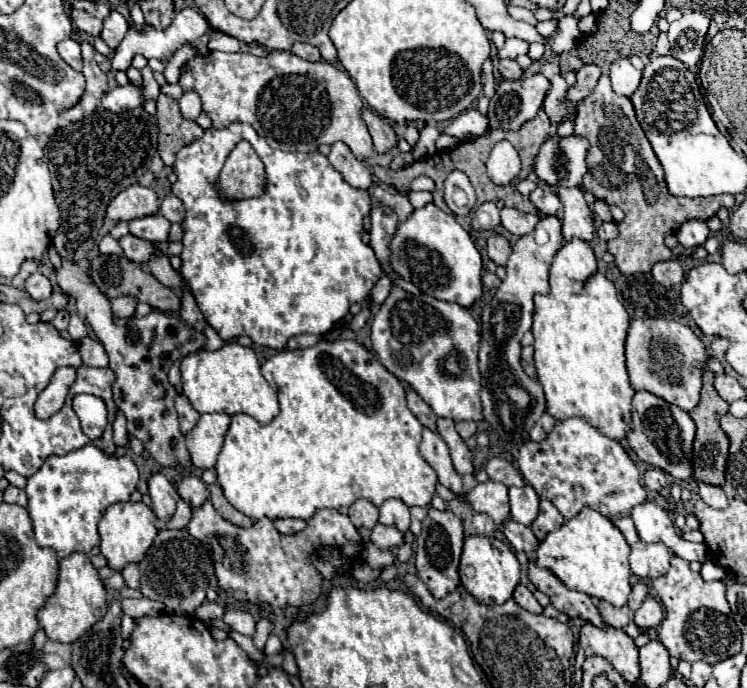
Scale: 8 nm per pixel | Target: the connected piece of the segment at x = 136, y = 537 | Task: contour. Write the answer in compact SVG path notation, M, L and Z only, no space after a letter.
M115 503L107 509L99 523L99 535L101 535L101 555L107 559L107 565L113 571L123 571L129 563L139 563L147 549L151 547L151 541L157 535L157 517L145 503Z

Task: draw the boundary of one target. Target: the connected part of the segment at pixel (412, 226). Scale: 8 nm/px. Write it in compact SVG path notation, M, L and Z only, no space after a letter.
M433 203L415 209L403 223L399 223L389 249L393 271L417 285L423 293L441 301L459 303L461 307L469 307L481 297L483 263L471 235L455 221L455 217Z

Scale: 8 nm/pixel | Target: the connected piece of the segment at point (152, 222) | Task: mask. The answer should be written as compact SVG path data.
M151 215L151 217L133 219L129 223L129 227L131 227L131 233L135 237L141 237L141 239L155 243L155 245L165 245L171 223L163 221L163 217L159 217L159 215Z

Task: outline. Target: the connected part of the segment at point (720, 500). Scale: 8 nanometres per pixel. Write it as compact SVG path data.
M699 483L699 497L713 509L725 509L727 507L727 497L721 487Z

